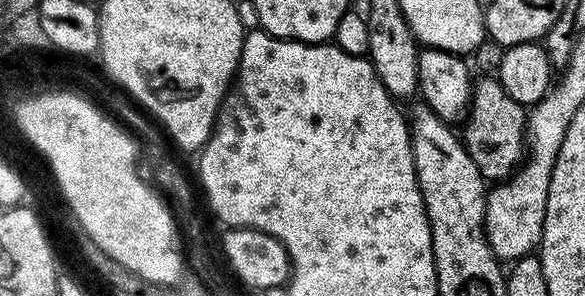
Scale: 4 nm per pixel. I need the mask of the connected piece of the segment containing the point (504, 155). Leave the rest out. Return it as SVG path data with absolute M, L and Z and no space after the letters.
M495 77L484 78L475 83L472 87L472 101L470 103L470 113L463 123L462 141L470 152L470 160L478 164L478 172L485 180L503 180L519 167L526 154L526 110L525 107L518 105L509 96L502 84Z

